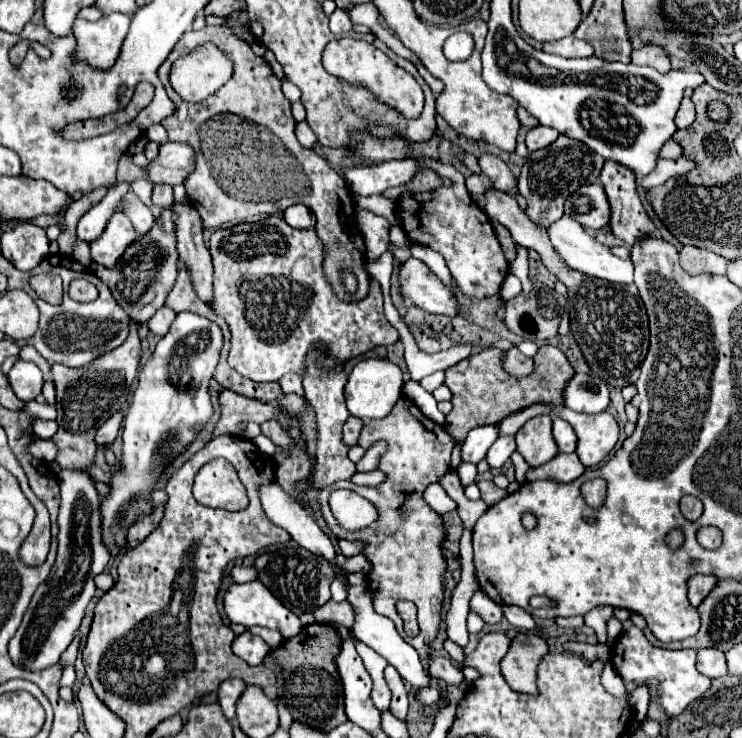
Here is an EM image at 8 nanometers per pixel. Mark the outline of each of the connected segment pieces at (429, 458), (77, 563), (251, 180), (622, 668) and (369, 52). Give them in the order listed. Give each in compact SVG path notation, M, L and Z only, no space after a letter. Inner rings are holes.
M405 396L399 398L387 418L369 420L363 426L359 444L365 450L379 440L387 442L387 450L379 458L377 466L381 472L385 472L385 482L381 482L377 488L363 488L355 486L351 480L337 481L333 486L327 486L319 492L319 508L335 538L363 542L361 554L371 562L371 572L367 574L367 588L373 594L373 608L377 610L377 614L391 618L397 632L419 652L421 658L427 658L431 654L429 646L439 632L445 590L443 574L447 570L447 562L441 546L441 542L445 540L443 518L425 504L423 492L429 484L439 482L451 470L451 450L455 442L453 438L449 438L449 432L441 424L425 418L425 414L421 414L421 410L413 406L413 402L409 402L409 398ZM337 488L349 488L361 496L367 496L367 500L371 500L379 510L379 522L371 528L361 530L361 538L349 538L349 532L337 524L329 510L327 498ZM399 600L411 600L419 610L421 632L415 638L409 638L403 632L403 620L395 608Z
M63 470L57 474L61 484L59 508L59 552L55 570L37 588L17 634L9 642L9 656L17 666L27 670L43 670L59 662L61 654L71 644L85 608L95 594L93 578L101 574L109 562L109 552L101 542L99 492L87 470Z
M237 10L227 16L227 24L223 26L203 28L199 32L185 32L159 68L159 78L169 98L177 106L175 114L165 118L161 124L167 130L169 140L189 142L197 154L197 168L185 180L189 202L201 214L203 226L213 230L221 228L223 224L241 224L263 218L267 214L279 214L279 210L285 210L291 204L309 206L317 216L317 234L325 244L323 271L331 280L333 292L347 302L361 300L369 292L370 277L361 266L365 260L363 238L355 222L345 224L345 218L355 218L351 192L345 180L325 162L325 158L321 158L313 150L305 150L297 142L291 104L281 92L281 82L277 80L265 58L257 56L251 50L249 42L237 36L247 30L249 26L245 12ZM205 42L215 42L219 48L229 48L229 52L233 52L235 72L231 80L221 86L213 96L209 96L201 104L193 104L183 100L171 88L169 70L179 56L191 52L195 46L201 46ZM279 140L283 142L281 152L273 150L275 144L271 144ZM285 152L289 152L295 162L279 162L281 154ZM346 269L358 279L358 289L353 295L347 294L342 285L340 275Z
M633 624L627 630L623 630L621 636L613 642L611 656L613 656L611 662L615 666L615 672L623 678L623 682L635 682L637 686L647 686L647 682L651 678L655 678L659 682L657 690L649 692L649 694L651 694L651 700L657 702L669 718L681 714L685 710L685 706L689 706L689 702L697 700L711 686L711 680L695 668L697 650L655 648L649 644L649 640L643 636L643 632Z
M341 38L327 44L323 52L323 66L329 74L339 76L351 84L363 84L367 86L383 104L399 110L405 118L417 118L423 110L423 90L417 84L417 80L399 68L389 56L385 56L381 50L377 50L373 44L359 42L353 38Z

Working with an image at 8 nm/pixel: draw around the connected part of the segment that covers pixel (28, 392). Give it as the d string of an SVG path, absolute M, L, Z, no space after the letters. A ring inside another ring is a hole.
M19 360L11 370L9 370L9 382L11 382L11 388L15 392L15 396L21 400L21 402L29 402L33 400L35 396L41 394L41 388L43 388L43 374L41 370L33 364L33 362L25 362L25 360Z

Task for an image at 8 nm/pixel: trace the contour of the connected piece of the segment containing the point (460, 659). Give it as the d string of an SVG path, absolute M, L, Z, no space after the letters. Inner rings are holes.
M446 639L444 642L444 648L454 661L456 661L462 667L464 667L465 654L461 647L457 646L451 640Z

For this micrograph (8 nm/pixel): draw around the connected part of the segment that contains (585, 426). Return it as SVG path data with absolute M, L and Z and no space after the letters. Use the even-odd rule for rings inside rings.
M553 406L553 414L567 420L577 434L577 450L581 464L585 468L597 466L613 450L619 436L619 426L615 418L607 412L601 414L579 414L565 406Z

